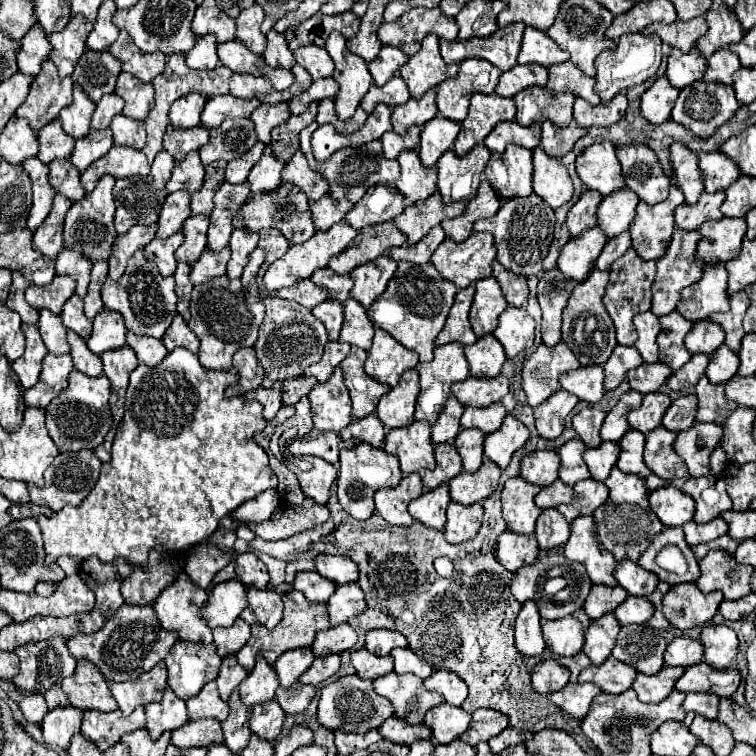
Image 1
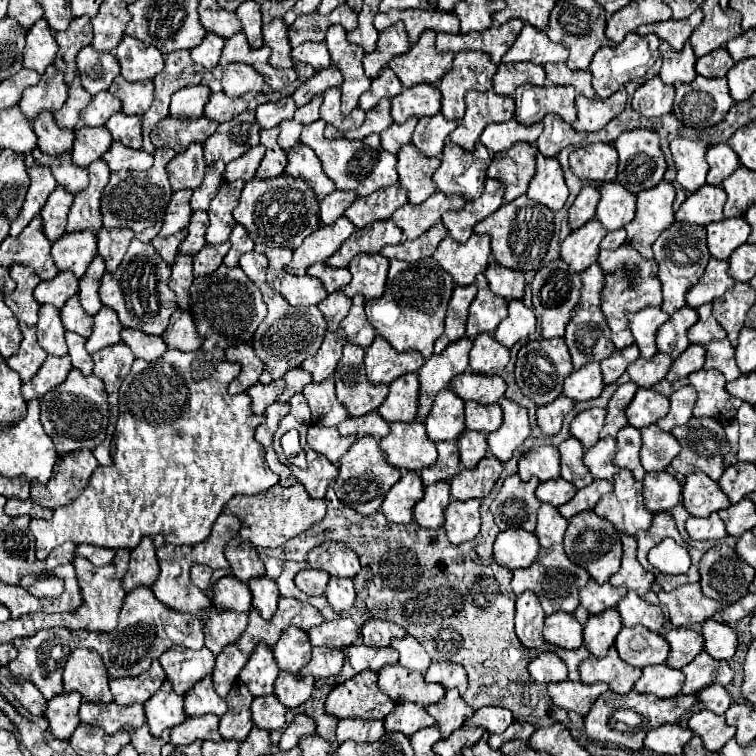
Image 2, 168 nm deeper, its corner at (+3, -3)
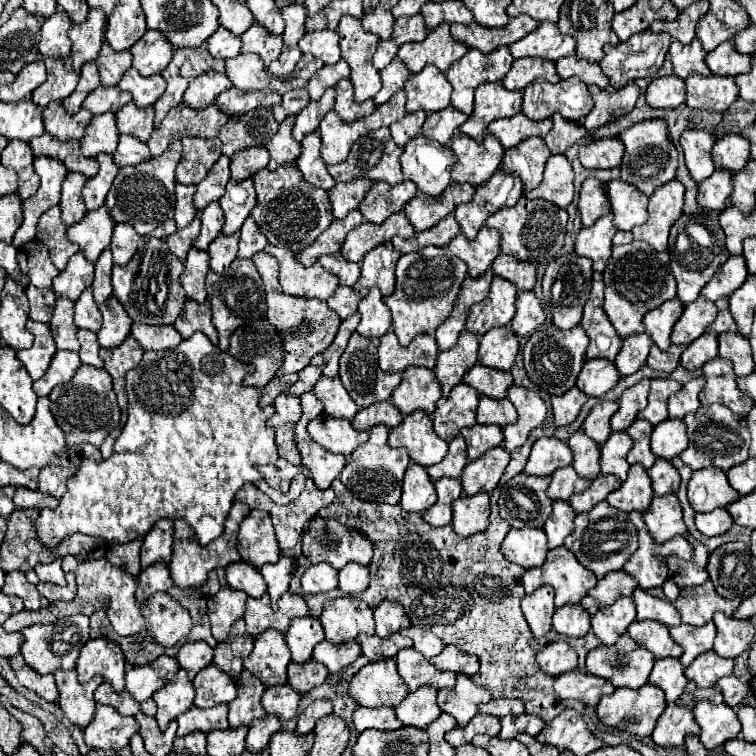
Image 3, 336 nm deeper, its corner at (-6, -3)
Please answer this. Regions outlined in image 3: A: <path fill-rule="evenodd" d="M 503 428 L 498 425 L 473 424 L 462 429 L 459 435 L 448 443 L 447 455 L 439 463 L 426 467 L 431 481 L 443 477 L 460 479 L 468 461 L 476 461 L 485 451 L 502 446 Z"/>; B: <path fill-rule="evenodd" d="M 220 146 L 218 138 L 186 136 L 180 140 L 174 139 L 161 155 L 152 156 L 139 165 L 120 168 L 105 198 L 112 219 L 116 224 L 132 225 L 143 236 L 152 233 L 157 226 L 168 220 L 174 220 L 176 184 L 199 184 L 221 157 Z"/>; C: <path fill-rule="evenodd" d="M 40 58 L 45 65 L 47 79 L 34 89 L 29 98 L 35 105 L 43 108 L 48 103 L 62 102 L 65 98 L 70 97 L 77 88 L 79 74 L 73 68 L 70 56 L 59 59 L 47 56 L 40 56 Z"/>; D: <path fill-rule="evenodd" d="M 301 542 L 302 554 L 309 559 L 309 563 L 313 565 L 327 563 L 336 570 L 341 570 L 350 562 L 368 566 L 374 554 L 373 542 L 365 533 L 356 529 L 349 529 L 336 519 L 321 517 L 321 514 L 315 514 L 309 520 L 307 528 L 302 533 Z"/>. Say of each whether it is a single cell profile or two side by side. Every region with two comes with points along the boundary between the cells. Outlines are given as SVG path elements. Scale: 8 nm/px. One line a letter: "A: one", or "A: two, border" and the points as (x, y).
A: two, border (459, 434), (464, 438), (467, 458), (469, 460)
B: two, border (180, 140), (181, 158), (175, 167), (175, 179), (178, 183)
C: one
D: one

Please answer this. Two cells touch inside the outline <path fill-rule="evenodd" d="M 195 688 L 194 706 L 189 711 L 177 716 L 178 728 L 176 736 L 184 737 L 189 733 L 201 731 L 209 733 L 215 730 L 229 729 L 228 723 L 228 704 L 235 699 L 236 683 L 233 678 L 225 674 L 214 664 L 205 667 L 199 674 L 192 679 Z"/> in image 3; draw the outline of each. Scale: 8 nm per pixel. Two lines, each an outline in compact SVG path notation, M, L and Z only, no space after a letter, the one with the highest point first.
M214 664L205 667L199 674L192 679L195 688L194 707L200 709L206 709L208 707L214 707L221 703L229 704L236 696L236 683L233 678L225 674Z
M221 703L206 709L191 706L189 711L177 716L177 723L176 736L181 737L198 731L207 734L215 730L229 729L228 704Z

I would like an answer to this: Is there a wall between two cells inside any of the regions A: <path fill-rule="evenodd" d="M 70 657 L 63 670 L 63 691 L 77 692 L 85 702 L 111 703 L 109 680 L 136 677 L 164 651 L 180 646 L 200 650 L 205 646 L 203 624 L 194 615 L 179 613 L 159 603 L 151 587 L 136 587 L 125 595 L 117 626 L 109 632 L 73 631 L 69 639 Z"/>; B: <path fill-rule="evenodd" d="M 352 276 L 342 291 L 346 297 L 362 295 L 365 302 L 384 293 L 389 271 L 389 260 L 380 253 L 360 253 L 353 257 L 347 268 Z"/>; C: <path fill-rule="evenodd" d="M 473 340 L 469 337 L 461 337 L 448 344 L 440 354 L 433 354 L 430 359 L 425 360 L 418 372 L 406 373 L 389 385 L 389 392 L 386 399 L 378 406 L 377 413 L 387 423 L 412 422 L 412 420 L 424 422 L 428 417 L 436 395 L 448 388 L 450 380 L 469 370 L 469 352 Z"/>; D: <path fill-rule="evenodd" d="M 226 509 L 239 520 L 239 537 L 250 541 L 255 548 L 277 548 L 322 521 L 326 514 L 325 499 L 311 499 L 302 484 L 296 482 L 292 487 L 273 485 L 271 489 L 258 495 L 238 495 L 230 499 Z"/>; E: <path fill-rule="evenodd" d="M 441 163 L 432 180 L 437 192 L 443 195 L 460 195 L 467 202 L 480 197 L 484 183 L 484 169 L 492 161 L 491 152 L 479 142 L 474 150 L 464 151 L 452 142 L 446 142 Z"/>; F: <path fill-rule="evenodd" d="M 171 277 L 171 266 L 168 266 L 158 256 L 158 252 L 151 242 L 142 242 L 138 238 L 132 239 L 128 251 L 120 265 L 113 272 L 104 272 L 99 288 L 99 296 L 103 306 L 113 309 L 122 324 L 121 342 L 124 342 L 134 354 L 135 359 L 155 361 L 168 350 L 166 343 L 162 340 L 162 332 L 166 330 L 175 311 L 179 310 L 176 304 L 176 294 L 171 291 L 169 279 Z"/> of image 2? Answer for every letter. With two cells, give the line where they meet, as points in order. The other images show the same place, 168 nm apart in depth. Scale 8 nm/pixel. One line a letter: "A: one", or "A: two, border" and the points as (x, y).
A: two, border (71, 651), (81, 647), (94, 650), (103, 662), (109, 679)
B: one
C: two, border (418, 372), (417, 396), (415, 419)
D: one
E: one
F: two, border (123, 328), (136, 328), (147, 334), (160, 336)

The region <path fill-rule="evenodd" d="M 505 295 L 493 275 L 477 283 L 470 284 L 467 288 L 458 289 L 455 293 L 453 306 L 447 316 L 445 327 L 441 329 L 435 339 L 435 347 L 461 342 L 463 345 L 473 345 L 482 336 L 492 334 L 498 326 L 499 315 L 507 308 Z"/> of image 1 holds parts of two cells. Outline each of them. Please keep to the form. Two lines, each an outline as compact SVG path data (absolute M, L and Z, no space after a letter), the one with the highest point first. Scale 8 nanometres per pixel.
M493 275L474 283L475 294L469 321L477 339L492 334L498 326L499 315L507 308L505 295Z
M474 284L457 290L445 327L441 329L435 339L435 347L450 344L451 342L473 345L478 340L469 321L469 312L475 291Z

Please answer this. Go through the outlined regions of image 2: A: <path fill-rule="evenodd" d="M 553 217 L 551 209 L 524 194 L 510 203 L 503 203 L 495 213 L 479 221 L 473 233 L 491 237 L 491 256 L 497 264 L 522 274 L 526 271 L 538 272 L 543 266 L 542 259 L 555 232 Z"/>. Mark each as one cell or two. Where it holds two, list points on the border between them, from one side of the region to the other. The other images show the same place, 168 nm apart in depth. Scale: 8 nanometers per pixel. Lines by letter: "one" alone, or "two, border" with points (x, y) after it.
A: one

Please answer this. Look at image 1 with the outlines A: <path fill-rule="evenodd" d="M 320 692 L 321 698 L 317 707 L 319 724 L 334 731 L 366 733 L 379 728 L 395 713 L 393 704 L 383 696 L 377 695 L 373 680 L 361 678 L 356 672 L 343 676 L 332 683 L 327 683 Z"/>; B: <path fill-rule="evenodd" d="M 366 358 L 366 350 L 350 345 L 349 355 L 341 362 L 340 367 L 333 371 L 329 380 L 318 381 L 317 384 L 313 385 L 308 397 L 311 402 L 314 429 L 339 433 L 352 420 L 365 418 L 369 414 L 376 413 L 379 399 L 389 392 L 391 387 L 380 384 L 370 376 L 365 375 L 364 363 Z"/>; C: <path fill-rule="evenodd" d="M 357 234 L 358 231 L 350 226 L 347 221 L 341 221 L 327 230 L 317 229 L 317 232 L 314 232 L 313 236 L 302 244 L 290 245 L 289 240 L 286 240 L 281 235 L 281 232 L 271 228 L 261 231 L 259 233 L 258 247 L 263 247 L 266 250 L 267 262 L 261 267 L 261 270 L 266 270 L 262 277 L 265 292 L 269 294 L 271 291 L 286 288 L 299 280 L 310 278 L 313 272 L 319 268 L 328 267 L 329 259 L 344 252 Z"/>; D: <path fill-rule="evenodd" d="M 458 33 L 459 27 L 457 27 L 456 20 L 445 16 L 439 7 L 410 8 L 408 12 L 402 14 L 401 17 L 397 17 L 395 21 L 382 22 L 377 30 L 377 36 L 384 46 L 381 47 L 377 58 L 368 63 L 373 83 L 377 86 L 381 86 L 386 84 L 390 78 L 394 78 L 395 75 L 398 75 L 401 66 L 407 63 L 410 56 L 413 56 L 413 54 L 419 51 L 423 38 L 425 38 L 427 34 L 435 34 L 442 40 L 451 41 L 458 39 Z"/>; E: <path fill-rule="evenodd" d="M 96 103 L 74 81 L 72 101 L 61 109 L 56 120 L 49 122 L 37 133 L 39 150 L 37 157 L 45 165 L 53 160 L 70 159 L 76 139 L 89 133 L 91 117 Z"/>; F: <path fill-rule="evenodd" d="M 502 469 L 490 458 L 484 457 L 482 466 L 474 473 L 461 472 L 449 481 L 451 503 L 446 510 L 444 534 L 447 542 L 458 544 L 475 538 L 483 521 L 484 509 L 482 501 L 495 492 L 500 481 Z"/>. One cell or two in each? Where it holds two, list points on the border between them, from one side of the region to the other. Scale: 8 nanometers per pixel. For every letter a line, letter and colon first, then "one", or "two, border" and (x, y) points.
A: one
B: two, border (340, 366), (344, 386), (351, 403), (351, 416), (353, 419)
C: two, border (290, 245), (280, 257), (272, 260), (266, 269)
D: two, border (384, 45), (386, 43), (396, 45), (409, 56)
E: two, border (58, 116), (62, 127), (76, 138)
F: two, border (451, 501), (454, 500), (461, 504), (481, 503)

